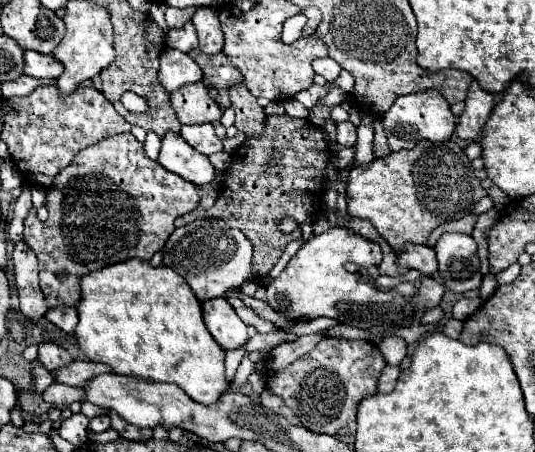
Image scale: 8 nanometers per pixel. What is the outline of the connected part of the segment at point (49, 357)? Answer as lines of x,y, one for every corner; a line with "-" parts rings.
41,343
39,345
39,361
47,371
57,371
61,367
67,367
73,359
63,347
59,347
55,343

